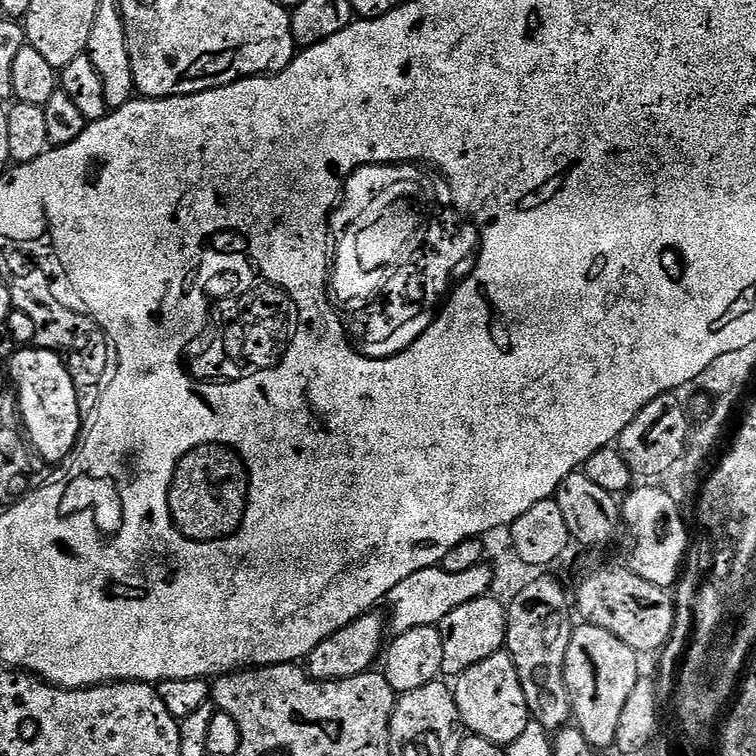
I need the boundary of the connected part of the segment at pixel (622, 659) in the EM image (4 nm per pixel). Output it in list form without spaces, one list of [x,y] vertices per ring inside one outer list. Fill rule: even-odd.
[[[587,622],[573,627],[570,646],[566,650],[566,682],[572,695],[575,727],[579,728],[593,748],[603,750],[603,748],[609,747],[611,749],[615,745],[622,710],[626,706],[630,694],[634,694],[634,686],[642,674],[640,660],[641,657],[638,653],[630,646],[626,646],[626,642],[614,638],[614,634],[610,634],[610,630],[602,630],[597,624]]]

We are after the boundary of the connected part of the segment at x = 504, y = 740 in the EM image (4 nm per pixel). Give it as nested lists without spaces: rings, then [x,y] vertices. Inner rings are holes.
[[[507,651],[496,652],[490,658],[478,662],[478,666],[470,666],[470,670],[455,677],[454,691],[463,727],[468,727],[467,731],[471,735],[481,736],[495,744],[507,746],[520,737],[522,730],[526,730],[530,719],[528,695],[524,692],[524,682],[518,678],[518,670]]]

